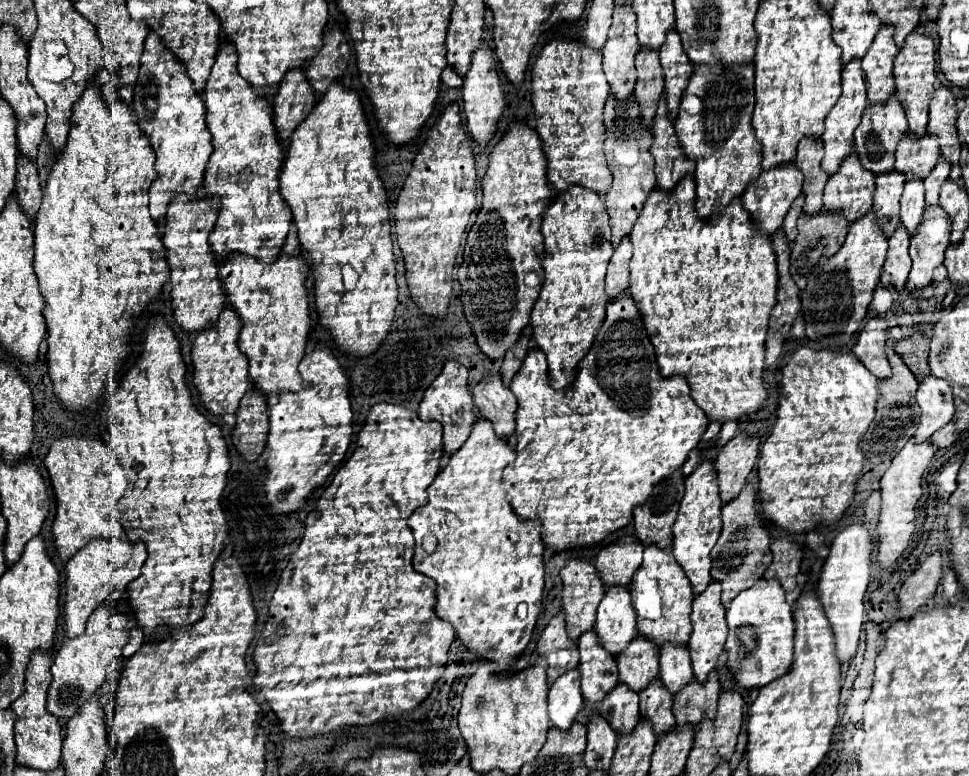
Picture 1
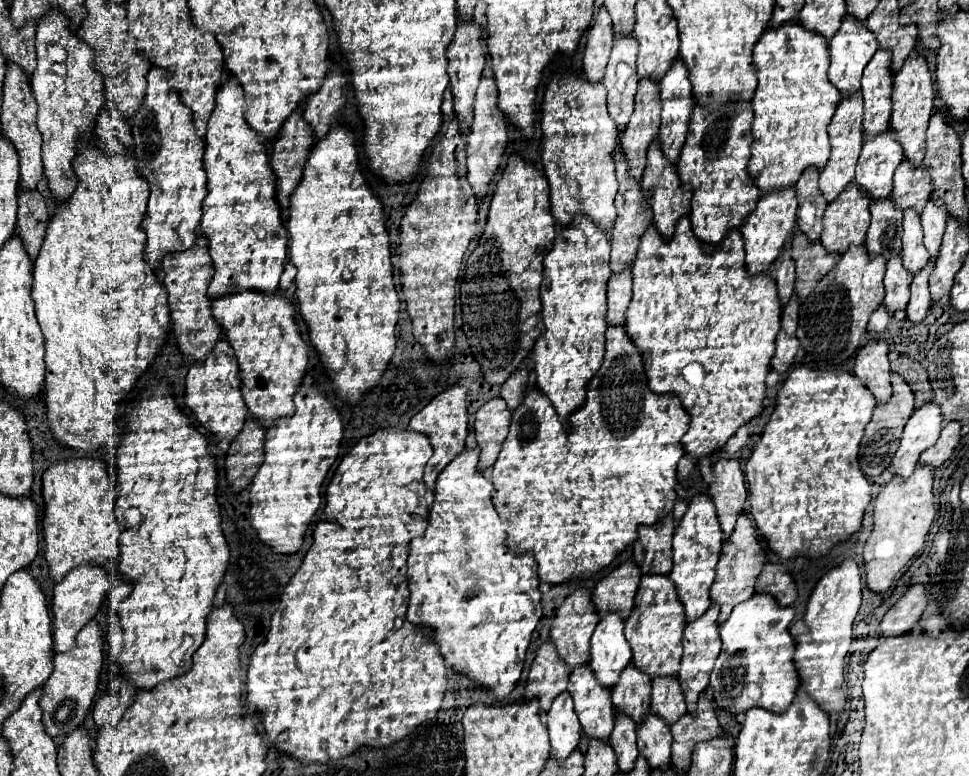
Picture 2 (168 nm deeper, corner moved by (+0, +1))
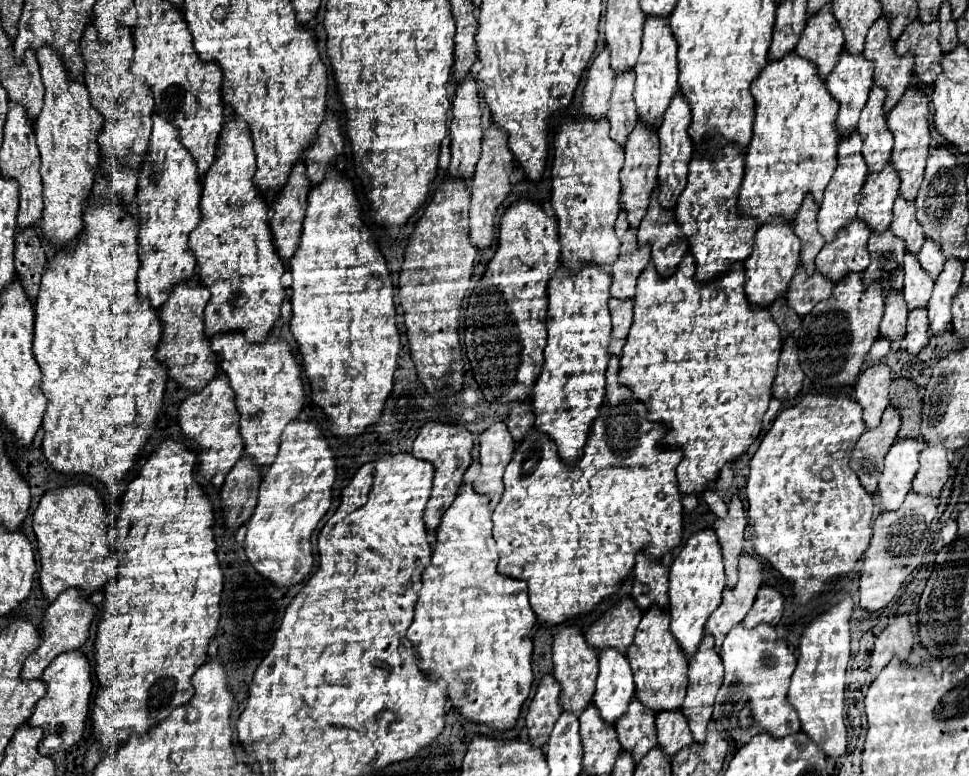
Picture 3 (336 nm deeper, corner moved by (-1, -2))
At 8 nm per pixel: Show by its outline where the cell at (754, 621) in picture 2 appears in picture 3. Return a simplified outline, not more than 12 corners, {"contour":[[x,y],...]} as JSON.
{"contour":[[775,627],[725,637],[713,719],[737,743],[799,733]]}

